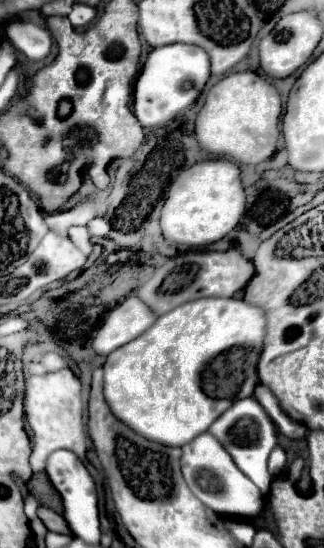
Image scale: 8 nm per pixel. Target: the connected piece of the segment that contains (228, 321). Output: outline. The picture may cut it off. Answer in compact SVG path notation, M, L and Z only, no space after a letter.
M200 298L200 300L192 300L186 302L166 314L162 314L154 326L150 326L144 334L140 334L138 338L134 338L132 342L128 342L126 346L120 346L118 350L114 350L112 354L108 354L106 362L104 362L104 398L106 404L110 406L110 412L114 414L114 418L118 418L124 426L130 426L130 430L134 430L136 434L142 434L142 438L150 438L150 442L158 442L162 446L184 446L186 442L192 442L198 434L206 432L208 426L226 410L232 406L232 402L236 402L238 398L246 398L252 396L256 384L258 384L258 376L256 376L256 364L262 352L262 340L264 340L264 326L266 326L266 318L264 312L252 304L246 304L244 300L238 298Z

